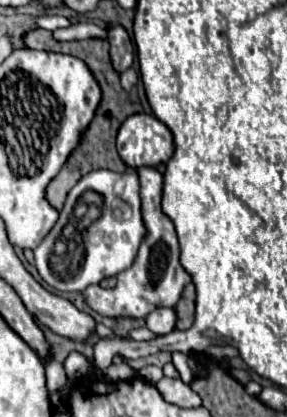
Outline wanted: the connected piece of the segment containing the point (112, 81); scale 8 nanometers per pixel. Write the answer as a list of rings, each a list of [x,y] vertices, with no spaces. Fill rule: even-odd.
[[[31,29],[31,31],[27,31],[21,37],[21,41],[23,41],[23,45],[27,49],[43,49],[43,51],[53,51],[53,53],[67,53],[67,55],[73,55],[77,59],[83,59],[87,63],[87,67],[91,69],[93,77],[97,79],[99,87],[101,87],[101,103],[99,103],[99,107],[95,111],[93,121],[83,131],[79,145],[69,155],[69,161],[61,167],[61,171],[49,181],[49,185],[45,189],[47,201],[51,203],[53,209],[59,211],[63,207],[65,195],[83,177],[83,173],[89,173],[93,169],[121,171],[121,159],[119,159],[119,155],[115,151],[115,137],[117,137],[117,131],[119,131],[123,119],[127,119],[129,115],[139,113],[141,105],[131,103],[129,93],[119,83],[119,75],[113,73],[113,67],[109,65],[109,43],[105,39],[85,39],[85,41],[67,41],[67,43],[61,43],[61,41],[55,41],[51,37],[51,33],[45,31],[45,29]],[[105,45],[107,45],[107,63],[105,63]],[[117,89],[119,89],[119,95],[117,95]],[[117,97],[119,97],[119,103],[117,103]]]

